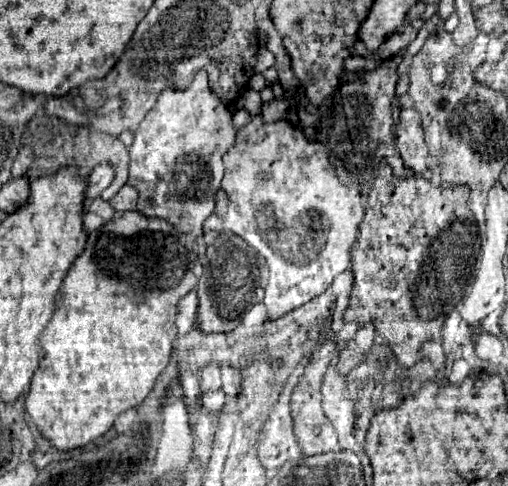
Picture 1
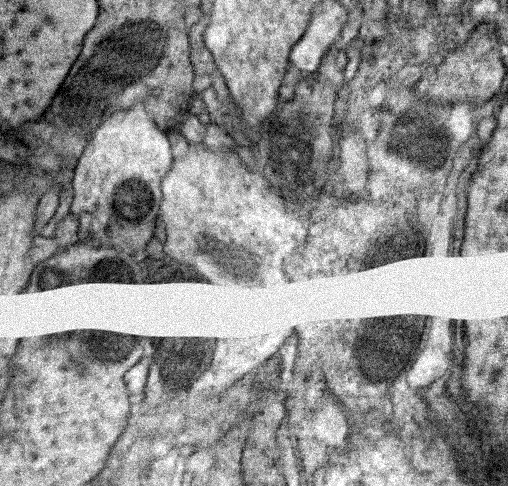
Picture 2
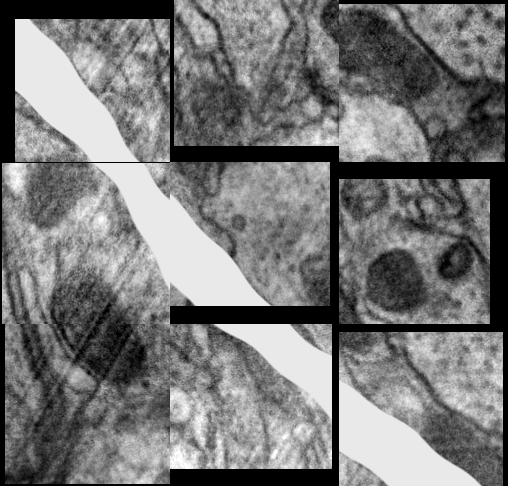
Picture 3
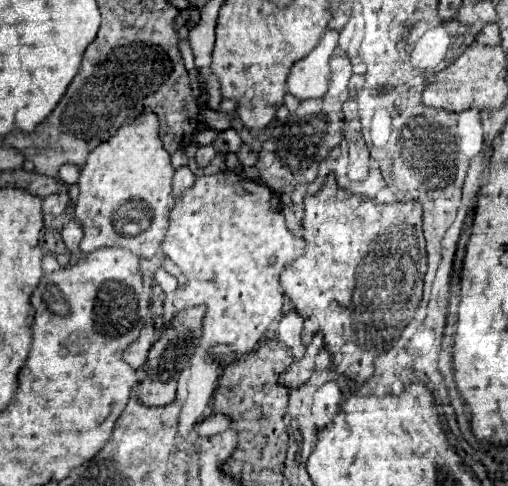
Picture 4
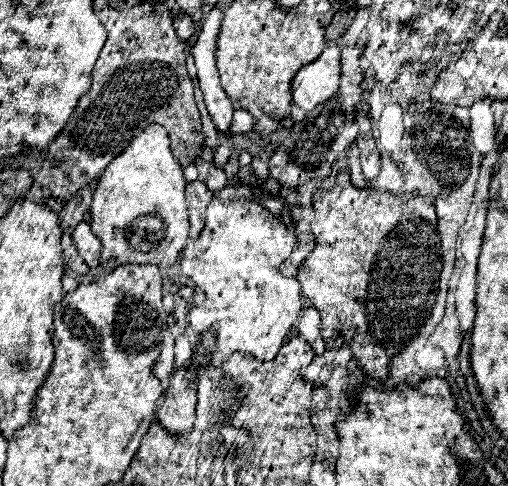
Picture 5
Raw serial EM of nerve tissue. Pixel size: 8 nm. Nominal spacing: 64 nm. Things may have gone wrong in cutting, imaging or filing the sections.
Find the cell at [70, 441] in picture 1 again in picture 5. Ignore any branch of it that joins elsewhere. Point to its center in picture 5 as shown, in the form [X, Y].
[95, 406]

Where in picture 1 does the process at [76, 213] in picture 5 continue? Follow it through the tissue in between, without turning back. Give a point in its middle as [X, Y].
[101, 177]

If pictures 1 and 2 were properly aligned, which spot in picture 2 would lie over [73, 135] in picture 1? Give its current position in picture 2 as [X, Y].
[12, 176]

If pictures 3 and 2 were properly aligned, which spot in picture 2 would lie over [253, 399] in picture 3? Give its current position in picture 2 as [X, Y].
[249, 426]

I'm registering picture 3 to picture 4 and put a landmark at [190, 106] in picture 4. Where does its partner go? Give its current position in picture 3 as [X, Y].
[310, 61]

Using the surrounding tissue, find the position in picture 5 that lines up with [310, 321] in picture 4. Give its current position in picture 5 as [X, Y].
[329, 327]

